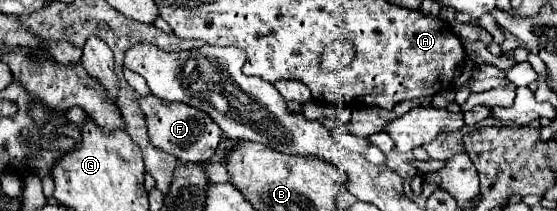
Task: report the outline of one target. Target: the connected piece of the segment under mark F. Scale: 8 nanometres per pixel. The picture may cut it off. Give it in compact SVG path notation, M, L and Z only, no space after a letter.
M155 95L139 97L139 109L147 121L147 133L155 147L177 157L179 163L201 163L207 161L219 147L221 127L201 109L185 105L185 103L169 103Z

